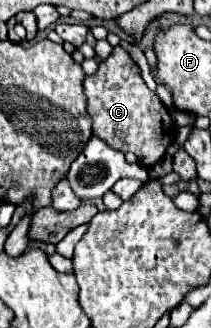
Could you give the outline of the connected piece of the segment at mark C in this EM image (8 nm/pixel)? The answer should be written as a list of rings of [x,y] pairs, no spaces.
[[[115,48],[111,56],[99,64],[97,74],[85,78],[85,92],[95,136],[107,140],[111,148],[133,152],[145,168],[151,168],[165,156],[177,136],[177,126],[161,100],[145,86],[139,66],[123,48]]]

